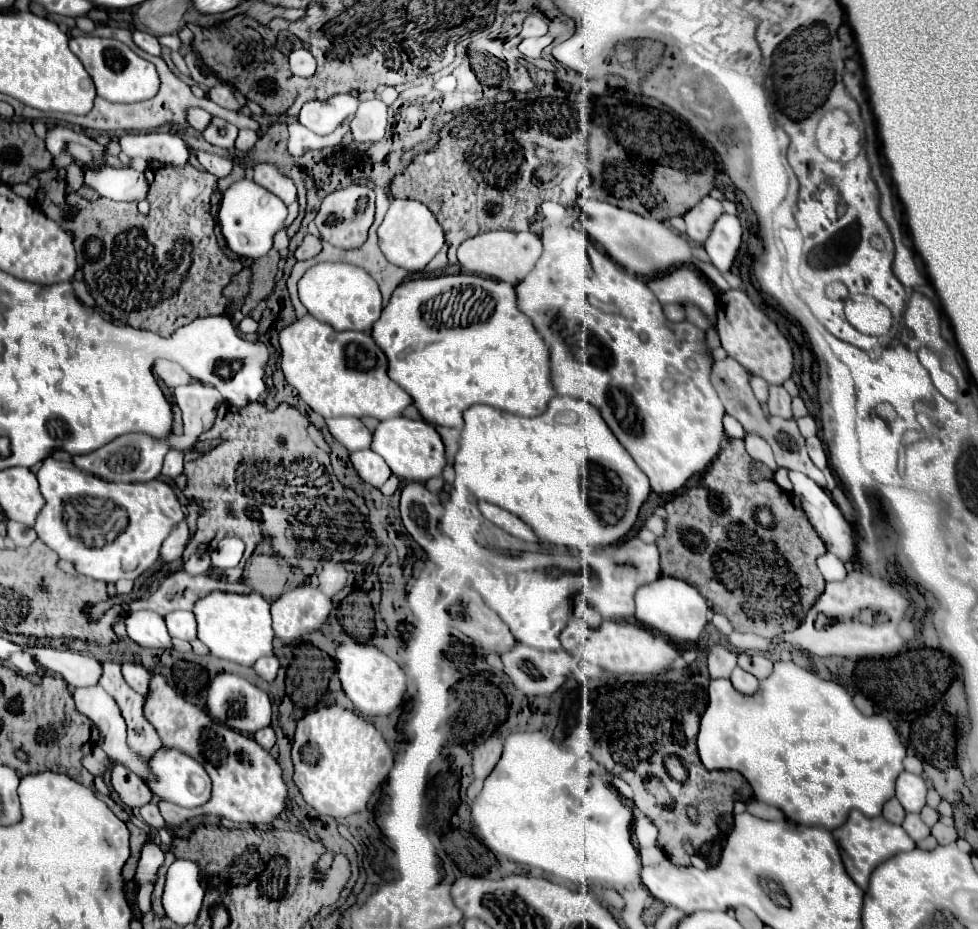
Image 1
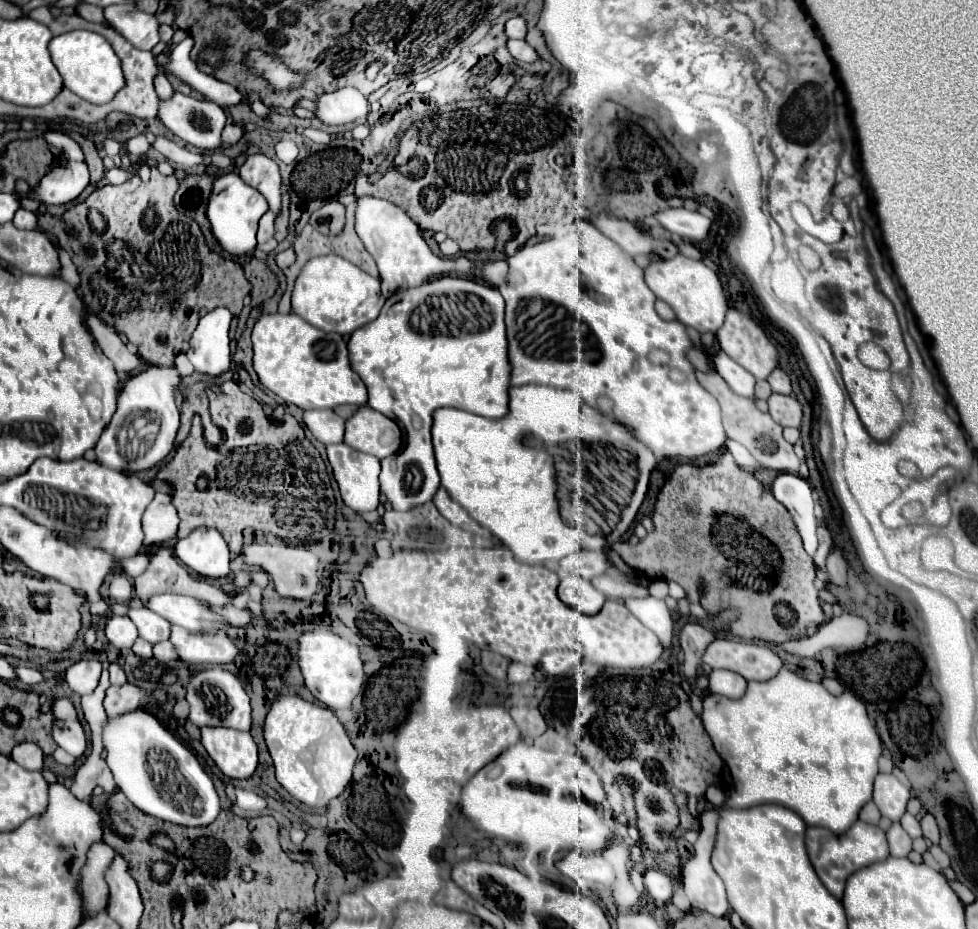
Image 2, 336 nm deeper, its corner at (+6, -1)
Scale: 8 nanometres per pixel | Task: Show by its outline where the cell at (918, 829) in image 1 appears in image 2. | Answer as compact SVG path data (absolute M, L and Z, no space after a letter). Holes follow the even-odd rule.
M899 822L891 824L891 828L887 830L887 842L889 842L889 854L895 858L905 858L911 852L911 838L909 834L901 828Z

